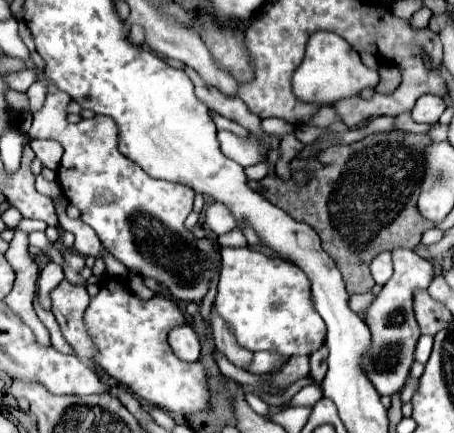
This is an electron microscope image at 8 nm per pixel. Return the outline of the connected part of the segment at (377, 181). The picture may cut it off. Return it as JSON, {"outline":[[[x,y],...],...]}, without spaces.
{"outline":[[[403,131],[373,133],[351,145],[327,147],[321,153],[307,159],[295,157],[289,163],[291,173],[307,171],[307,185],[297,185],[293,177],[281,179],[279,175],[267,175],[259,181],[259,193],[269,203],[283,209],[295,221],[303,221],[317,231],[325,253],[335,261],[337,269],[341,271],[349,295],[367,293],[375,285],[369,273],[369,263],[373,257],[377,257],[381,251],[393,251],[397,247],[415,247],[421,239],[421,233],[429,227],[435,227],[435,223],[425,219],[417,209],[417,197],[421,193],[421,181],[425,175],[425,147],[431,143],[433,141],[429,135],[415,135]]]}

